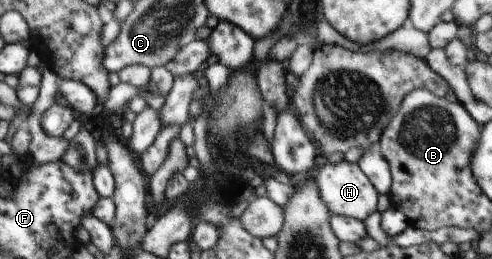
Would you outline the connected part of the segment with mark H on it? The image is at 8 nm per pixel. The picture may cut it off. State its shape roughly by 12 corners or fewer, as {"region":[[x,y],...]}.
{"region":[[323,158],[313,172],[331,215],[363,222],[377,189],[357,163]]}

